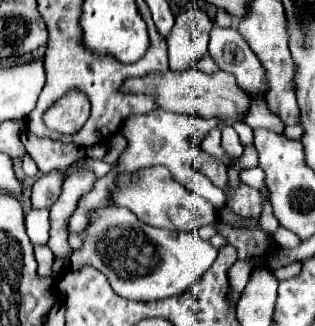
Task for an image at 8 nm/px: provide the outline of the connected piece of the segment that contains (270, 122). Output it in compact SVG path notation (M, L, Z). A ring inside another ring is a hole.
M249 96L249 98L251 98L251 102L249 102L249 110L243 116L243 122L247 126L251 126L253 130L255 128L267 128L267 130L273 130L273 132L281 134L283 132L283 122L279 120L279 116L275 116L267 108L263 96Z

